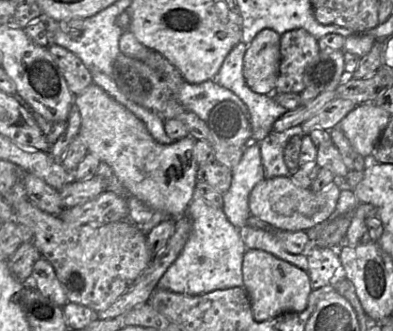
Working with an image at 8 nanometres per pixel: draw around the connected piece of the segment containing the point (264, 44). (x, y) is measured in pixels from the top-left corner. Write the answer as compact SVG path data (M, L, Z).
M265 28L247 45L243 75L247 85L256 93L274 93L280 66L280 39L278 32Z

